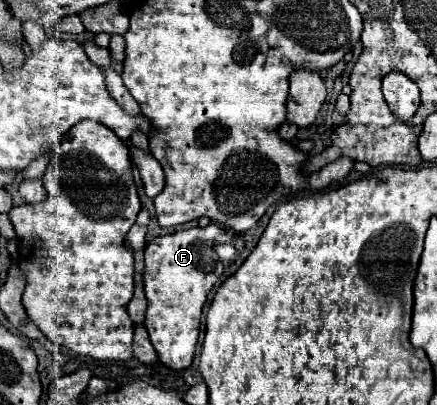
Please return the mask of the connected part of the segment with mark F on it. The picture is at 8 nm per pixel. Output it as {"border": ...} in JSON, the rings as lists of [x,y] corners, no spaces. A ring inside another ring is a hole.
{"border":[[[210,223],[204,229],[186,229],[182,235],[176,233],[156,237],[144,249],[144,291],[148,299],[144,327],[148,329],[152,347],[164,367],[182,371],[192,365],[206,297],[216,285],[218,277],[236,261],[242,249],[244,241],[216,223]]]}

